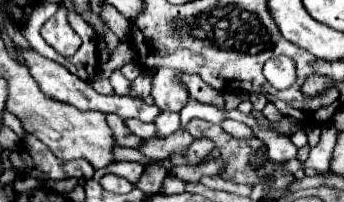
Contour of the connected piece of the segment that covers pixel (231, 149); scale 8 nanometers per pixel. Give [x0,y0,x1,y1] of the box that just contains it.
[185,118,265,186]

